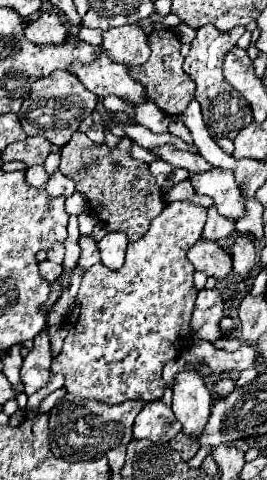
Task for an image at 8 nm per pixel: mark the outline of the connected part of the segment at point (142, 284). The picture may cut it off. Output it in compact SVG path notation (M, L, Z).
M171 202L151 222L149 232L127 246L127 258L123 268L109 270L103 264L95 264L85 272L83 286L79 288L75 308L67 318L69 334L63 350L51 362L53 372L65 374L65 390L91 400L103 400L107 404L121 404L127 400L153 402L163 398L167 384L161 378L161 370L167 360L175 358L191 342L191 312L195 306L197 290L193 286L193 264L187 260L187 250L201 238L207 220L207 208L193 202Z

